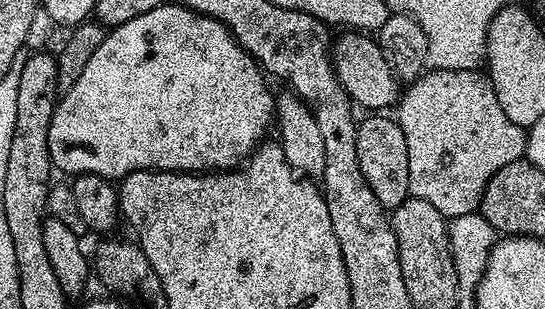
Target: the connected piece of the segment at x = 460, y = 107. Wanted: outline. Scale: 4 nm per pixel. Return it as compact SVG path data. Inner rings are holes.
M431 68L429 71L423 72L422 75L426 79L426 121L410 121L410 144L408 145L410 196L424 199L424 203L432 203L432 207L436 207L436 211L440 211L440 215L447 219L473 214L481 206L484 187L488 187L488 179L492 179L492 175L496 175L496 171L500 171L500 167L508 167L508 163L523 160L525 153L522 152L526 149L526 141L528 145L527 130L512 123L512 119L508 119L508 115L504 115L504 111L500 111L500 103L496 99L496 91L490 86L489 76L485 72L478 72L482 71L477 68L461 69L460 71Z

